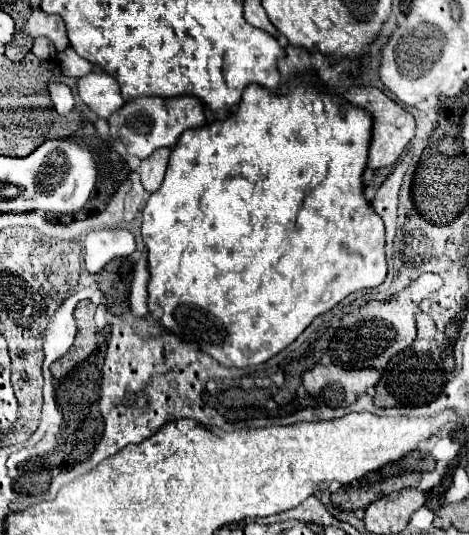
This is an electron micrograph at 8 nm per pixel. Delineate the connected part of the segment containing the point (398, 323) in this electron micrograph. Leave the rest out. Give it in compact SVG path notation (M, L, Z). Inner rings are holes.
M423 273L412 281L409 286L402 289L402 293L393 293L387 298L394 297L392 301L368 301L362 309L356 313L346 313L344 307L344 317L338 321L340 329L336 331L332 345L328 349L332 363L342 367L342 369L362 369L362 367L372 367L372 369L386 369L388 361L402 349L410 347L412 341L416 339L416 313L421 311L421 303L439 291L444 286L444 279L437 273ZM412 289L420 289L418 293L424 295L424 299L416 299L416 293ZM418 305L418 307L416 307Z

